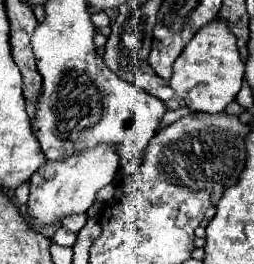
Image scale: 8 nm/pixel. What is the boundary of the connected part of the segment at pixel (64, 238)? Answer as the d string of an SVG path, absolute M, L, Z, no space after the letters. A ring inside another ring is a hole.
M59 228L51 240L53 240L53 244L59 244L59 246L73 246L77 240L77 234L73 234L65 228Z

